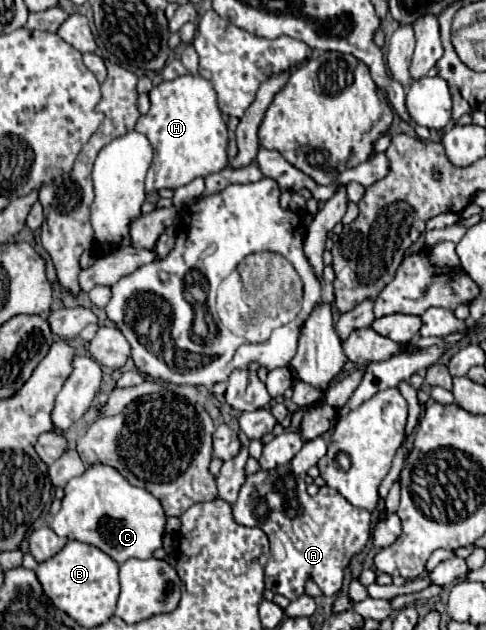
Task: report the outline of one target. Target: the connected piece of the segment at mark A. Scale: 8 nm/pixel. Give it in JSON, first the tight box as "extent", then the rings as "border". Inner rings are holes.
{"extent":[233,430,371,600],"border":[[[331,430],[323,432],[321,436],[313,440],[307,440],[303,448],[297,452],[297,456],[291,462],[279,466],[275,474],[273,470],[267,470],[267,472],[259,470],[257,474],[247,476],[245,484],[239,490],[239,498],[233,504],[235,522],[243,526],[261,528],[271,542],[271,556],[265,566],[265,588],[271,590],[273,594],[283,594],[289,600],[297,600],[299,596],[303,596],[303,586],[307,578],[313,578],[325,596],[335,596],[343,584],[343,570],[351,564],[353,556],[365,548],[367,540],[371,538],[371,514],[367,510],[351,506],[337,492],[319,492],[317,496],[307,494],[307,484],[305,484],[307,470],[315,466],[319,458],[325,456],[329,434]]]}

